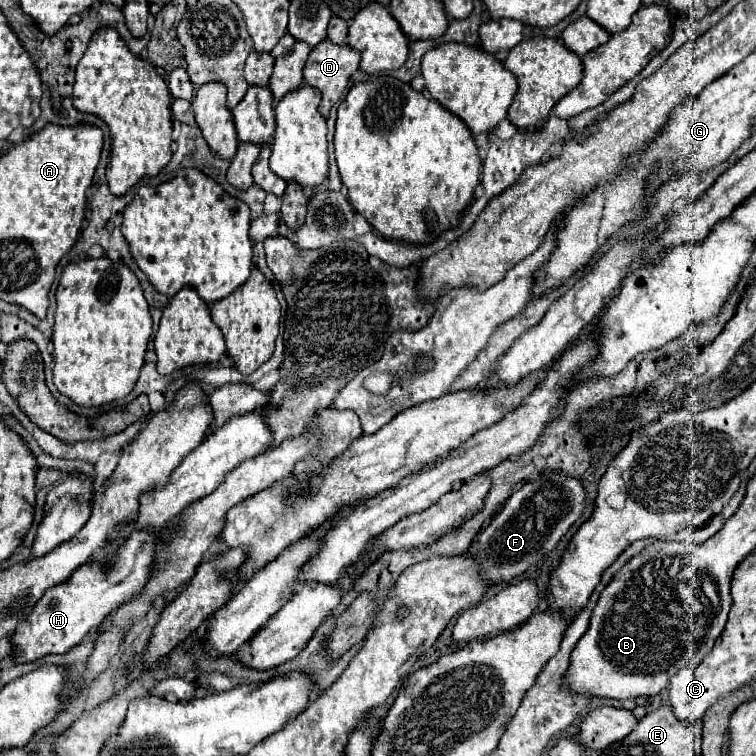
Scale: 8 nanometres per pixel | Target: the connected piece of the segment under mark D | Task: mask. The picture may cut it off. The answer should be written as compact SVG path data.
M331 41L319 43L311 49L305 63L305 83L321 91L319 113L329 115L329 109L341 99L351 75L359 69L359 53L347 45L333 45Z

